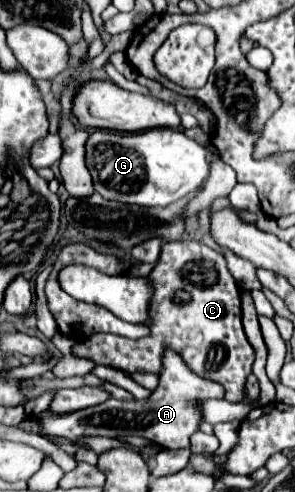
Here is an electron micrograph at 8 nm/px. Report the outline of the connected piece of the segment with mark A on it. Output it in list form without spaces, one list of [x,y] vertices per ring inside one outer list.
[[[165,351],[163,365],[165,365],[165,373],[159,375],[159,387],[147,399],[143,401],[107,399],[101,405],[95,405],[91,409],[81,409],[75,413],[67,413],[67,415],[55,415],[51,411],[43,411],[39,419],[39,423],[43,425],[43,431],[49,435],[71,439],[71,441],[77,437],[85,437],[85,435],[105,435],[105,437],[139,435],[139,437],[155,441],[163,449],[189,447],[189,437],[197,431],[197,425],[201,421],[197,401],[205,397],[221,399],[223,387],[219,383],[197,377],[193,371],[189,371],[183,359],[173,351]]]

